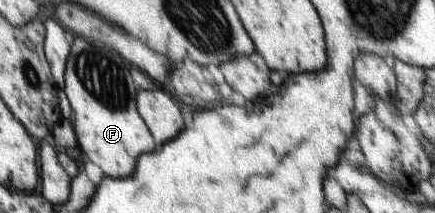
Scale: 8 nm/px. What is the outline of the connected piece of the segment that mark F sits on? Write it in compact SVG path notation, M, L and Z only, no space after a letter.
M78 35L69 55L65 91L72 104L78 146L113 178L131 177L138 169L141 155L161 149L140 112L140 88L133 77L133 66L129 61L125 63L125 57L113 47L106 48Z

